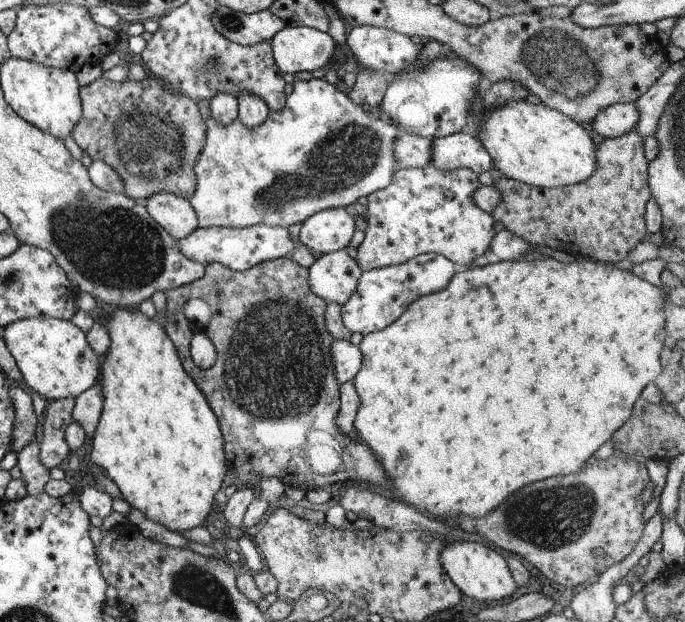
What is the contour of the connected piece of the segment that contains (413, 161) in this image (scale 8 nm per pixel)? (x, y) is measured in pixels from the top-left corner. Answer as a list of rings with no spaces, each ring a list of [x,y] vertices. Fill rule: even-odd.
[[[399,132],[393,146],[399,169],[425,167],[431,164],[432,140]]]

